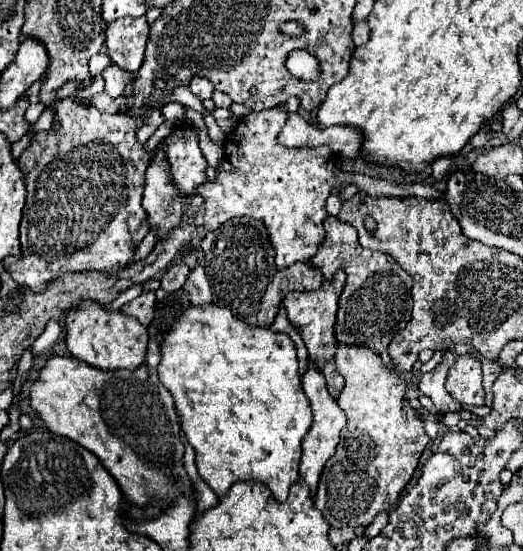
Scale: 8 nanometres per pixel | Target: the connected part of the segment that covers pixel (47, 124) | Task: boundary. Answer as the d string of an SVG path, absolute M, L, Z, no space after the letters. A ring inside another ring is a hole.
M45 108L45 112L41 114L41 118L33 124L33 130L47 130L47 128L51 128L53 116L55 116L55 112L51 108Z

